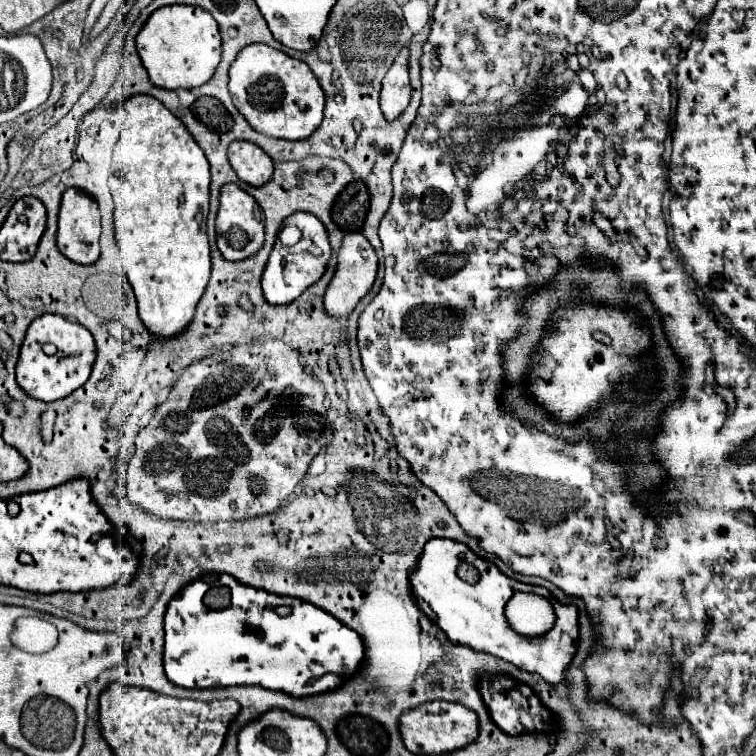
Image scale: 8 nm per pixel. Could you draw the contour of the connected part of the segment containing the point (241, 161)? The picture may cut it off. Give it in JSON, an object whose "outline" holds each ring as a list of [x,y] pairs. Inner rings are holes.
{"outline":[[[232,141],[228,147],[228,161],[238,179],[254,187],[268,183],[274,171],[272,159],[250,141]]]}

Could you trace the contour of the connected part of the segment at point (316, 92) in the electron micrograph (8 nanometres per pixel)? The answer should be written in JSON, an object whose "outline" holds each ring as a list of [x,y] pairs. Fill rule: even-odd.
{"outline":[[[256,43],[244,47],[230,67],[230,95],[236,109],[258,131],[276,139],[308,139],[322,123],[324,91],[304,61]]]}

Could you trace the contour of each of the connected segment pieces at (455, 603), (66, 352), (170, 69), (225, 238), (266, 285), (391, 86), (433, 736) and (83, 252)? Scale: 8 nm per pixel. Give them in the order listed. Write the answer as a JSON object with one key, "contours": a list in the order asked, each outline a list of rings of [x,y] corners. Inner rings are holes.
{"contours":[[[[432,539],[424,547],[424,553],[420,555],[420,565],[416,567],[416,573],[410,577],[414,599],[418,601],[418,607],[426,613],[432,623],[436,623],[450,641],[470,647],[476,653],[494,655],[502,661],[508,661],[516,665],[520,671],[536,673],[546,683],[558,687],[566,681],[568,667],[572,665],[576,651],[578,651],[578,607],[576,605],[564,605],[548,595],[550,601],[556,605],[556,629],[548,633],[548,637],[540,637],[540,641],[524,641],[522,637],[516,637],[516,633],[510,633],[508,625],[504,625],[504,601],[512,595],[512,591],[536,591],[546,597],[544,587],[526,585],[520,581],[514,581],[500,573],[500,569],[486,561],[484,557],[476,555],[466,543],[454,541],[454,539]],[[468,563],[476,567],[478,579],[476,583],[468,583],[458,577],[458,565]]],[[[40,315],[36,317],[24,337],[20,359],[16,363],[16,381],[28,397],[38,401],[58,401],[68,397],[72,391],[82,387],[90,377],[90,369],[96,357],[94,339],[80,323],[72,323],[62,315]],[[44,343],[54,343],[58,351],[46,355],[42,351]]],[[[166,5],[156,9],[136,35],[136,49],[150,81],[162,89],[194,89],[204,85],[220,63],[222,39],[214,17],[202,7]]],[[[226,183],[220,189],[220,209],[216,217],[216,231],[218,231],[218,249],[222,257],[228,261],[242,261],[246,257],[252,257],[264,245],[264,221],[262,221],[258,203],[236,183]]],[[[296,211],[284,221],[284,225],[288,225],[288,223],[296,225],[302,231],[302,237],[296,245],[286,247],[284,253],[276,253],[276,251],[270,253],[270,259],[268,259],[264,275],[262,275],[262,289],[264,289],[266,301],[272,305],[286,305],[286,303],[292,303],[294,299],[298,299],[312,283],[316,283],[324,275],[326,265],[330,261],[330,253],[332,253],[330,241],[328,241],[328,231],[316,215]]],[[[404,47],[390,73],[382,81],[382,93],[380,93],[380,107],[384,111],[386,119],[396,119],[410,103],[410,69],[408,69],[408,47]]],[[[428,701],[424,705],[418,705],[416,709],[410,709],[408,713],[402,713],[400,717],[400,735],[408,751],[416,755],[448,755],[456,749],[464,749],[466,745],[474,743],[478,739],[478,715],[460,705],[450,701]]],[[[66,189],[62,195],[62,205],[60,205],[60,215],[58,215],[58,249],[62,255],[68,255],[74,263],[90,265],[96,263],[100,255],[100,245],[98,237],[102,233],[100,225],[100,209],[98,203],[82,189]]]]}

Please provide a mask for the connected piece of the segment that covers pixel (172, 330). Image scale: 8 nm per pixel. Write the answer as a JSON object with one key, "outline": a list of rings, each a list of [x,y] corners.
{"outline":[[[134,95],[122,107],[126,111],[124,131],[114,147],[114,181],[110,185],[116,205],[114,219],[120,261],[136,293],[138,315],[144,327],[158,339],[172,339],[192,323],[196,305],[210,281],[210,245],[206,235],[210,163],[184,123],[158,99]]]}

